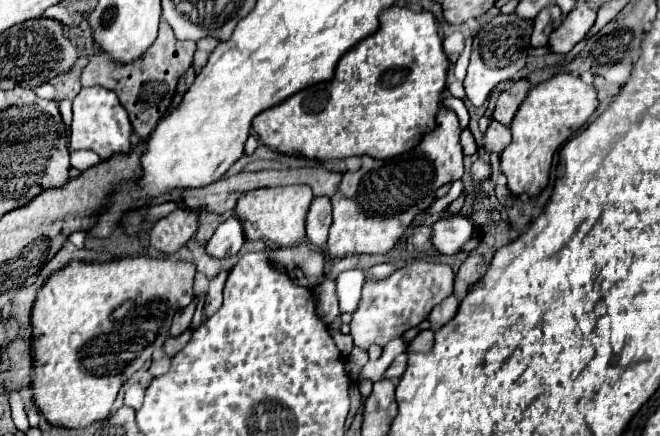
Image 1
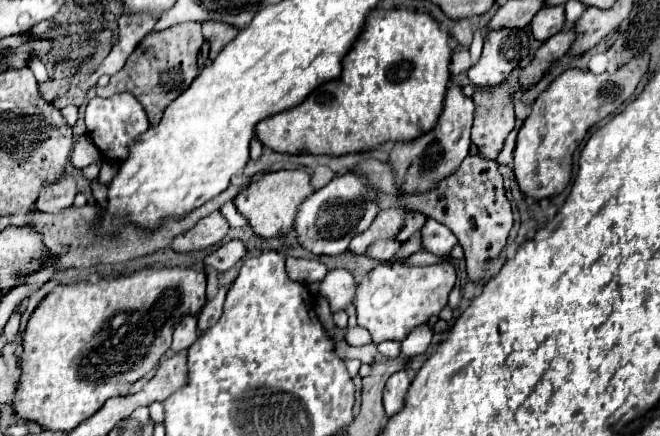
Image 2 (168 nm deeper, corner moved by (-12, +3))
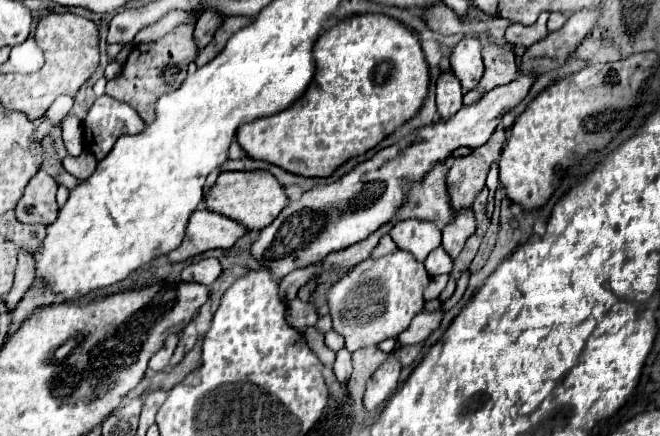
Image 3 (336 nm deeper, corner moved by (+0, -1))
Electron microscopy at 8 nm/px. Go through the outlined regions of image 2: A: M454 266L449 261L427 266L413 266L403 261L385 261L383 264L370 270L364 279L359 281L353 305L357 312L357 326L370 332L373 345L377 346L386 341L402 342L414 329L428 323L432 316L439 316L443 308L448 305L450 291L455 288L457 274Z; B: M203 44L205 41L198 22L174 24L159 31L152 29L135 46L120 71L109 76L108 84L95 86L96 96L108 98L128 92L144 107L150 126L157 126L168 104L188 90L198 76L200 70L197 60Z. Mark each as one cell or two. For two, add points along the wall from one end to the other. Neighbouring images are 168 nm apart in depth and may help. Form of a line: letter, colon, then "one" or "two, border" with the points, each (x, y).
A: one
B: one

